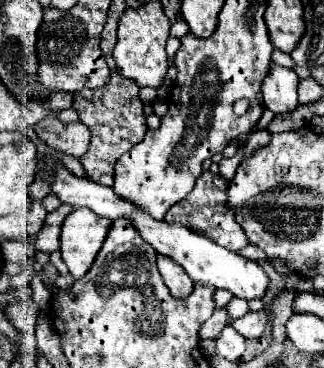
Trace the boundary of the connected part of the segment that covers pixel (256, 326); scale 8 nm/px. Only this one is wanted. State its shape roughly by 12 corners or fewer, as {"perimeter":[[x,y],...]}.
{"perimeter":[[247,312],[231,326],[245,338],[261,338],[267,326],[267,314]]}

